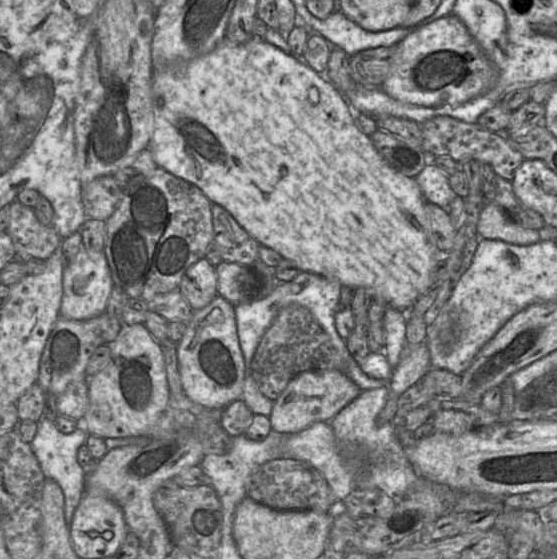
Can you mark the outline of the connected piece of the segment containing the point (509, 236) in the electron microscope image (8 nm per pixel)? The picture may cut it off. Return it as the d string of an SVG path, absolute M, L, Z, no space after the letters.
M487 202L480 213L477 232L478 237L519 246L532 245L541 240L539 231L523 228L501 207Z

